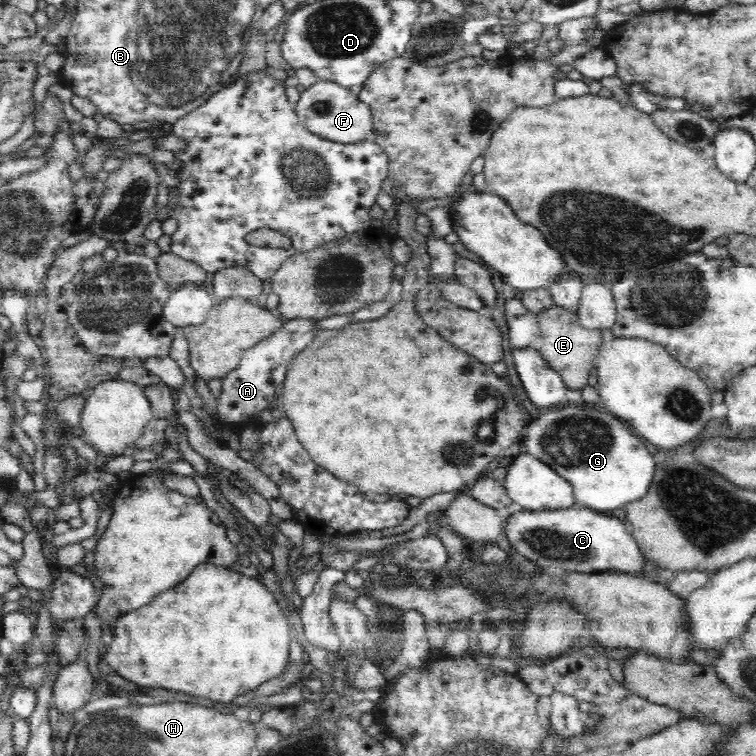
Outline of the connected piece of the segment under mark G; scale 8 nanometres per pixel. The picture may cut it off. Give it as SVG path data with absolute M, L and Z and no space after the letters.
M568 406L540 415L527 430L524 442L526 452L566 479L572 485L575 500L590 506L592 510L614 510L620 506L624 507L644 496L652 484L656 470L652 452L648 452L648 448L634 434L630 434L628 428L620 424L620 419L612 414L600 412L592 406Z

